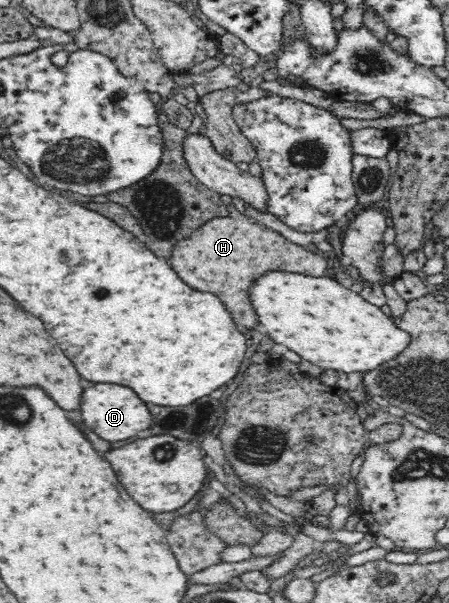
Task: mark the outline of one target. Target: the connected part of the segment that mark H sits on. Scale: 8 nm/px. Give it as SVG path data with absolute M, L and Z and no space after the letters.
M246 214L238 218L214 217L198 227L188 239L174 245L168 258L178 277L198 291L208 291L218 295L238 325L254 329L258 317L254 317L252 303L248 299L250 283L266 271L280 271L308 274L311 277L325 277L330 274L326 260L315 255L309 248L300 247L286 237L280 237L258 224Z

